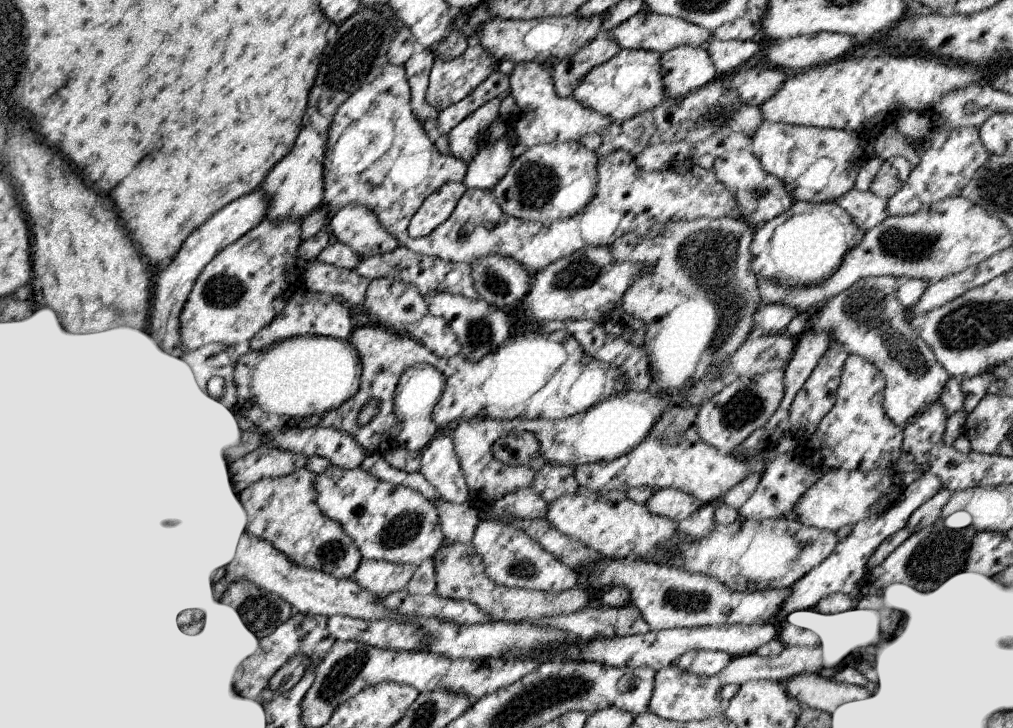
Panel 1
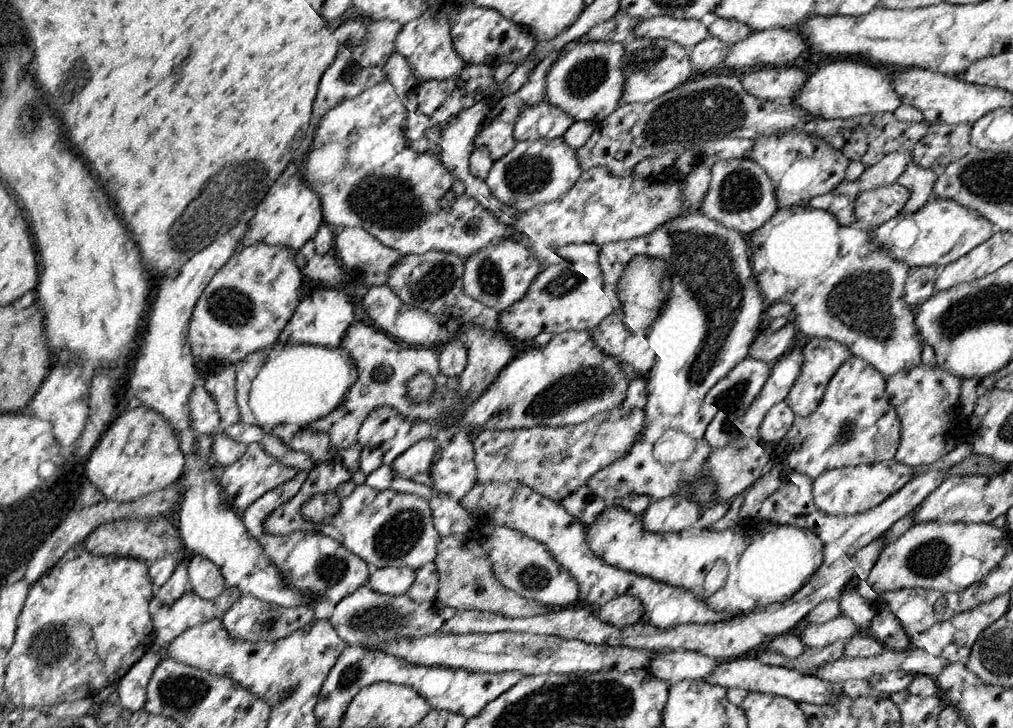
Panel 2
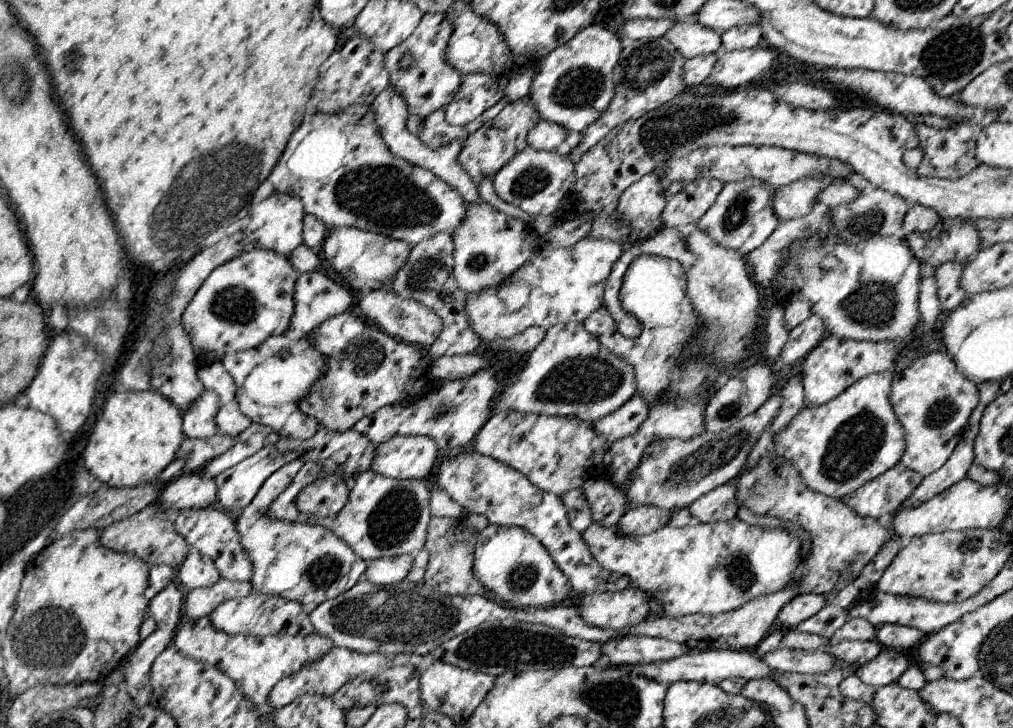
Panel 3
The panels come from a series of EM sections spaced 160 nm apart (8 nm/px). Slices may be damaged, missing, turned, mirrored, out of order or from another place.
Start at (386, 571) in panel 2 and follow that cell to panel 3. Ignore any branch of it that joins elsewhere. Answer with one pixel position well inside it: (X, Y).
(385, 572)

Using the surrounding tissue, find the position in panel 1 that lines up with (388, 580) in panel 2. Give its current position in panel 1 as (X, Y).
(382, 573)

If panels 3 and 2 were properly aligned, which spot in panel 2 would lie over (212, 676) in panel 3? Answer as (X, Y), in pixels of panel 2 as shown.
(218, 683)

